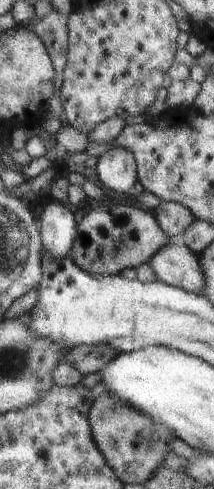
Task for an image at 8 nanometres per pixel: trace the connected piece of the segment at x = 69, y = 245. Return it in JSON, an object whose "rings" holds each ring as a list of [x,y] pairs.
{"rings":[[[61,201],[50,204],[42,214],[42,236],[46,250],[54,258],[66,258],[75,247],[78,236],[78,218],[69,206]]]}

